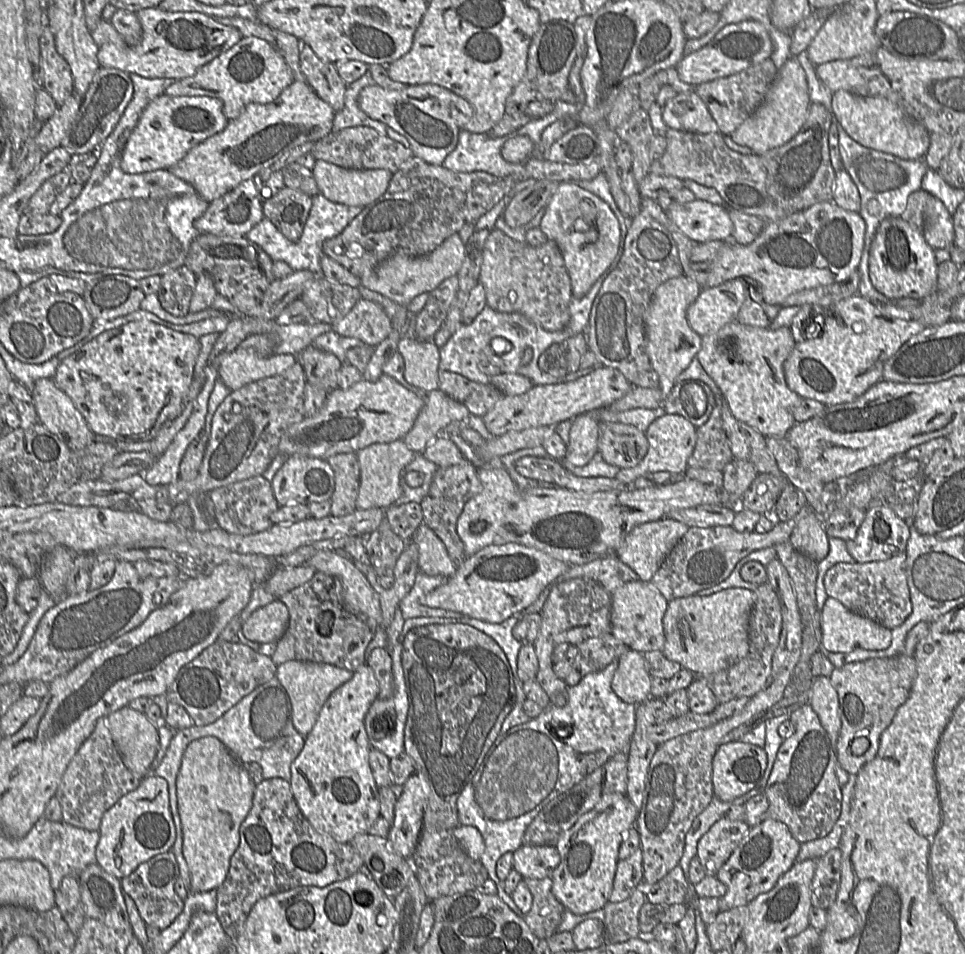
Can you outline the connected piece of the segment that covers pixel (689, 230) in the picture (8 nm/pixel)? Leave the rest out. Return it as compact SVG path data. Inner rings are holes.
M695 199L672 205L666 212L685 236L697 243L704 243L732 239L733 223L728 210L724 205Z

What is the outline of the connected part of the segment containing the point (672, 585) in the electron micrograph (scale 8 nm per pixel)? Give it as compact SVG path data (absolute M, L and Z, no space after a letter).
M808 504L792 519L776 521L774 527L765 533L741 533L732 526L709 528L689 527L688 531L676 543L665 557L659 569L650 580L668 602L688 597L724 581L736 564L750 553L789 541L798 521L814 511Z

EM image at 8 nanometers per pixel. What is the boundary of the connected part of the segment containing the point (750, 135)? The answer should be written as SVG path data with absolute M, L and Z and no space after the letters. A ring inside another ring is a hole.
M791 55L778 70L763 103L731 134L731 139L758 155L780 147L798 134L806 121L811 103L804 69L796 56Z

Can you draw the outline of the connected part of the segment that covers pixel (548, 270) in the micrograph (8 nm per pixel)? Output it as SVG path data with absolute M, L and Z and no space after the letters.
M494 227L490 230L483 247L479 282L484 287L487 305L496 311L522 314L549 332L563 330L569 324L569 305L573 299L571 280L561 250L553 240L547 240L544 244L533 247L527 242L512 239Z

